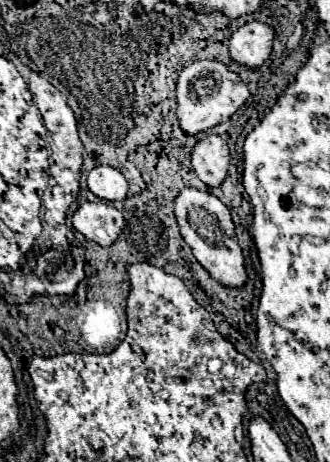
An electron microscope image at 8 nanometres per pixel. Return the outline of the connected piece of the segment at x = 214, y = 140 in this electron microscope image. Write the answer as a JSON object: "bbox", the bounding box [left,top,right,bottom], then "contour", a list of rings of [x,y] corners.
{"bbox":[192,135,230,189],"contour":[[[208,135],[194,145],[192,151],[192,167],[202,183],[208,189],[220,187],[228,175],[230,153],[228,143],[220,135]]]}

